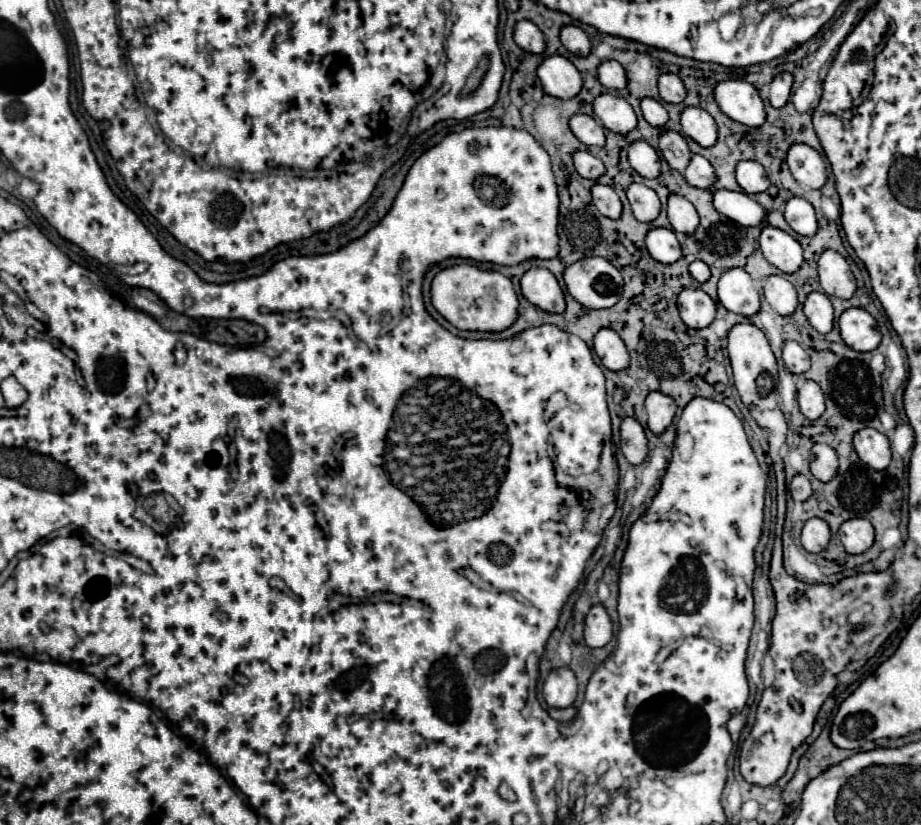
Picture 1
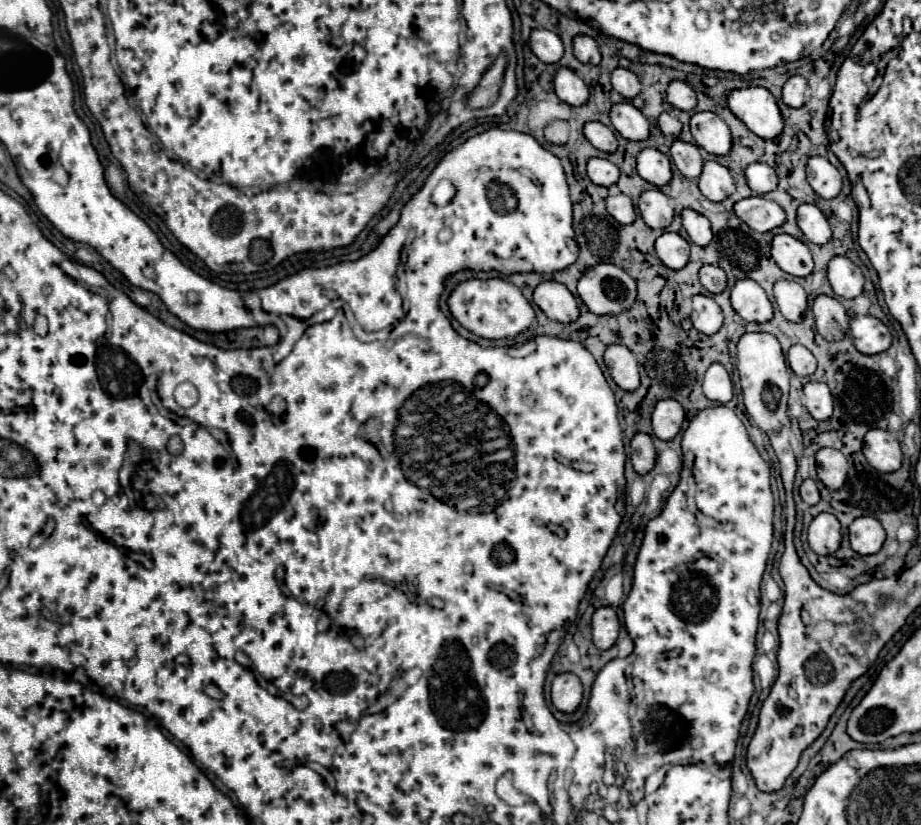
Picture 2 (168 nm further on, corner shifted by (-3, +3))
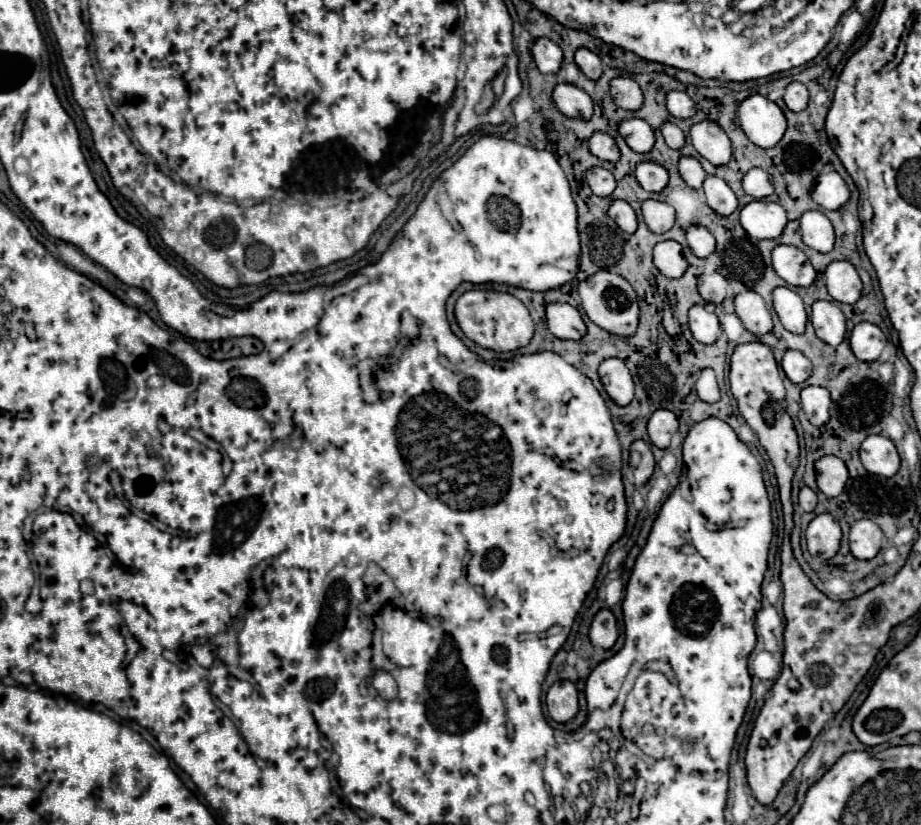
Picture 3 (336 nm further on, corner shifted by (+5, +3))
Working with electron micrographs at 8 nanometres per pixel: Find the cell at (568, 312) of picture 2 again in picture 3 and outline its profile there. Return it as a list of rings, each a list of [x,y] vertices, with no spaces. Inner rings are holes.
[[[567,303],[547,305],[547,325],[549,331],[563,341],[579,341],[587,333],[587,325],[581,313]]]

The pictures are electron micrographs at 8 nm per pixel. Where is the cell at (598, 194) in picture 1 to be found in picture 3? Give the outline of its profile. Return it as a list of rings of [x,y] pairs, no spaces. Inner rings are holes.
[[[613,201],[609,209],[609,217],[625,231],[625,233],[635,233],[637,231],[637,215],[631,209],[627,201]]]

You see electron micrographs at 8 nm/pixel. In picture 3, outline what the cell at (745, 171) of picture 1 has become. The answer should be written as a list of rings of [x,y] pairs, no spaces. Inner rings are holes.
[[[751,169],[743,177],[743,189],[755,199],[765,199],[773,193],[773,185],[769,181],[769,173],[763,169]]]

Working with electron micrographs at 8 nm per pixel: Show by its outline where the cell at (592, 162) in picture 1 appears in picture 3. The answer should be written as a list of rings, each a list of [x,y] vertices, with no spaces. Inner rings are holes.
[[[593,167],[587,171],[585,175],[591,191],[597,195],[597,197],[609,197],[615,189],[615,177],[607,171],[607,169],[601,169],[601,167]]]

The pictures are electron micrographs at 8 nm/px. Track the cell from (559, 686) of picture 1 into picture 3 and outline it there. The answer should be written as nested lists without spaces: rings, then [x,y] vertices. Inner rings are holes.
[[[557,681],[547,691],[547,709],[557,723],[567,723],[579,711],[577,687],[571,681]]]

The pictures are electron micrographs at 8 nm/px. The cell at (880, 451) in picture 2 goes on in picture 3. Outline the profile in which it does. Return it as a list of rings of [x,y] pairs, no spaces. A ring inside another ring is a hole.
[[[869,435],[861,445],[861,463],[873,475],[893,477],[899,471],[899,453],[891,439]]]

